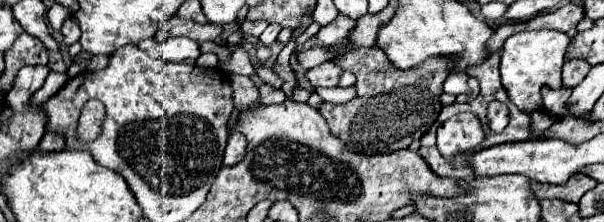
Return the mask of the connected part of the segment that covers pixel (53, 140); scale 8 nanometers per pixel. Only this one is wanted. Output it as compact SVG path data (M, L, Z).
M45 132L41 142L39 142L41 152L53 152L53 150L63 150L65 148L65 136L61 132Z

